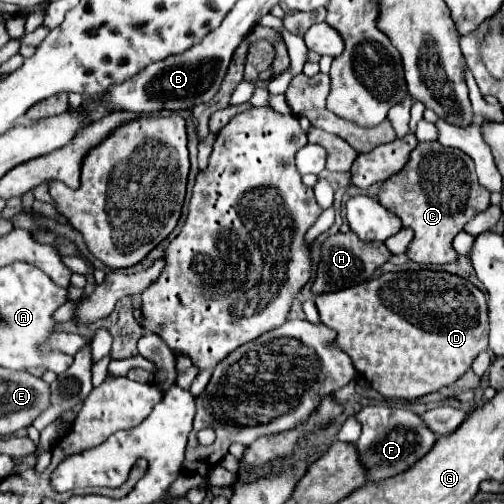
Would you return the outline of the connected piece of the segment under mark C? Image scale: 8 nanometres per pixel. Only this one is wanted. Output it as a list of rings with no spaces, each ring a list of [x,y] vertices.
[[[419,142],[411,152],[411,160],[407,162],[407,166],[399,174],[393,174],[391,178],[387,178],[387,182],[383,182],[379,192],[379,202],[389,212],[399,216],[405,228],[411,228],[415,232],[407,256],[417,264],[437,266],[437,264],[449,264],[457,260],[451,242],[463,230],[467,220],[471,220],[473,216],[489,208],[489,190],[477,182],[473,160],[465,152],[457,148],[445,148],[439,142]]]

